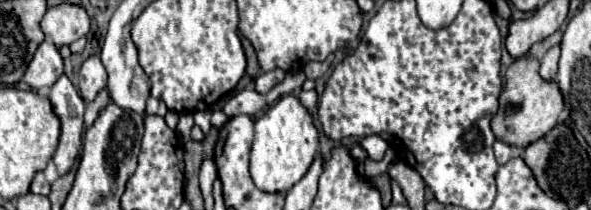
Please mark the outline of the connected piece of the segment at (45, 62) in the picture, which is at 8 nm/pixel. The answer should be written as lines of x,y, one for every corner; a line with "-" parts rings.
45,39
37,47
31,63
27,65
23,81
31,89
43,91
43,89
51,87
55,83
55,79
59,79
61,73
63,73
63,59
61,59
57,47
49,39

